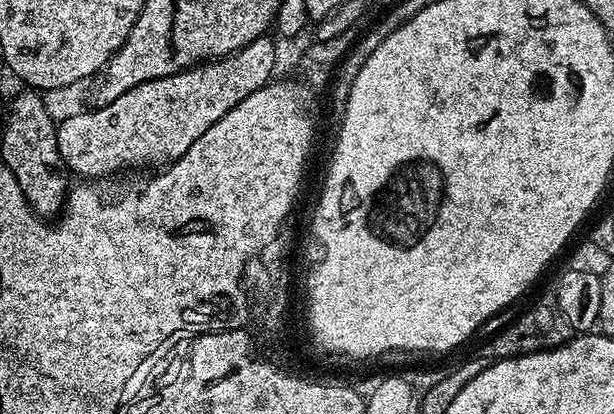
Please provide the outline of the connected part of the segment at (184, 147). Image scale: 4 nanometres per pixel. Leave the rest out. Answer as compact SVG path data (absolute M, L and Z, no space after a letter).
M271 37L256 38L248 46L235 50L227 58L218 58L189 66L178 74L171 74L158 80L150 80L138 84L138 88L130 88L118 100L105 106L89 109L89 114L72 114L56 128L58 152L64 165L73 175L81 174L84 180L101 180L116 174L120 169L132 170L135 166L152 166L163 168L177 162L215 122L222 120L230 108L237 106L246 96L258 92L258 88L267 86L273 81L275 70L275 44Z

